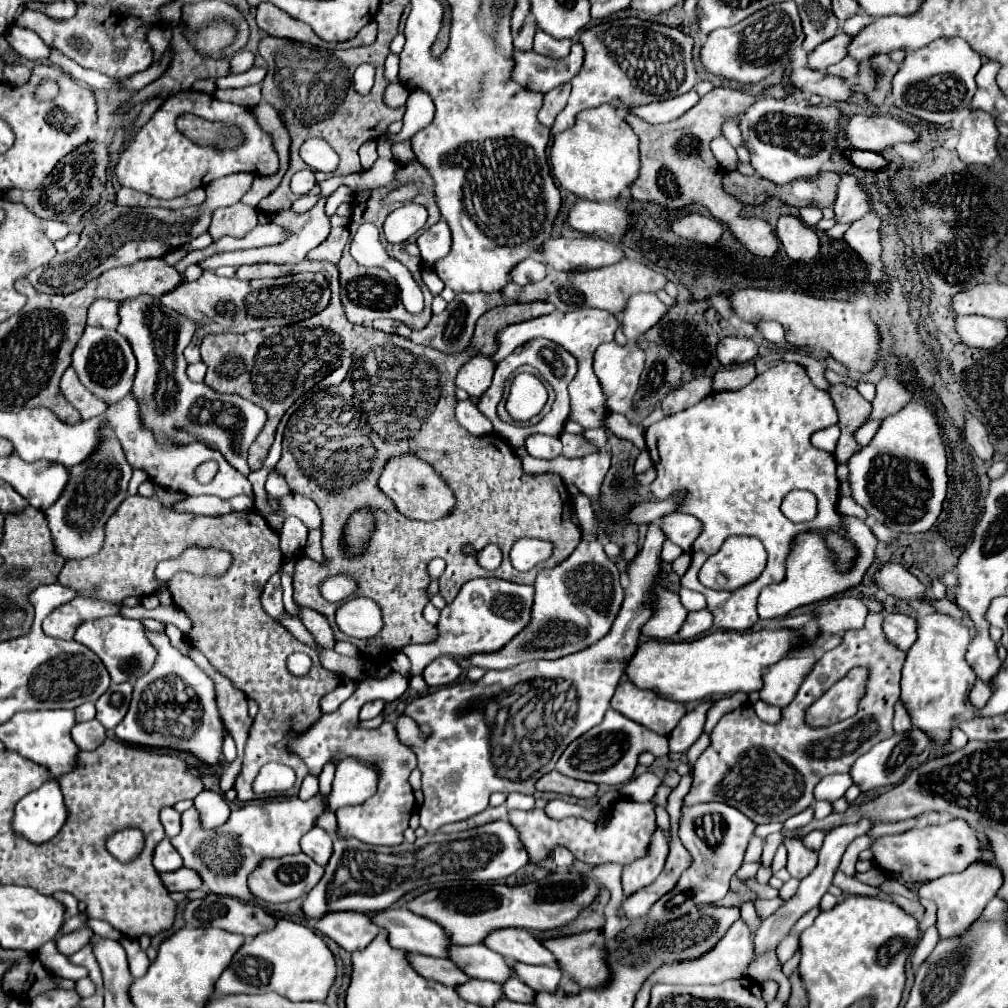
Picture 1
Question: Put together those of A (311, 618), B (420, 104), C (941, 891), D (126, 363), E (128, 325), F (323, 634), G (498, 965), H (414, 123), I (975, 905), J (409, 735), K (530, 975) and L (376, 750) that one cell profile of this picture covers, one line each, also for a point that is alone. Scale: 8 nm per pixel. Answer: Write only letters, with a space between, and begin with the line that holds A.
A F
B H
C I
D
E
G
J
K
L

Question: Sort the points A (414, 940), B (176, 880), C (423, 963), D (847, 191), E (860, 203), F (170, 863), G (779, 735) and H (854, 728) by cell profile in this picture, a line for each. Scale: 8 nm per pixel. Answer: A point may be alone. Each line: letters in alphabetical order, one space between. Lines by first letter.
A
B
C
D E
F
G H

